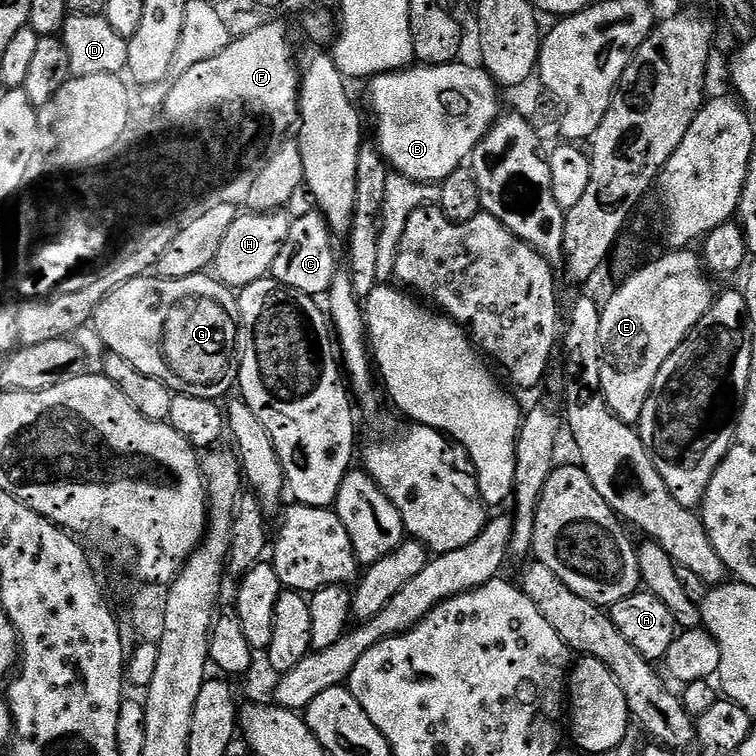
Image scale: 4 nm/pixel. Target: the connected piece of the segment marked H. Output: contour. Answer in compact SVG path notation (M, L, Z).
M248 210L237 215L230 230L226 230L226 238L222 238L222 246L218 246L214 265L216 279L233 290L245 288L265 279L271 273L274 262L292 229L293 217L287 216L286 213L287 211L284 210L275 212Z

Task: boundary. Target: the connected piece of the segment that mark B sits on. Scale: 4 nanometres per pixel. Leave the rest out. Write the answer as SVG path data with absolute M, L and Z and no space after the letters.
M460 63L410 66L398 72L381 72L379 76L371 77L372 89L368 96L372 99L372 116L376 119L376 140L380 143L378 152L399 175L422 184L439 185L447 176L454 174L454 170L462 167L501 119L501 89L492 75L483 67L471 68Z

